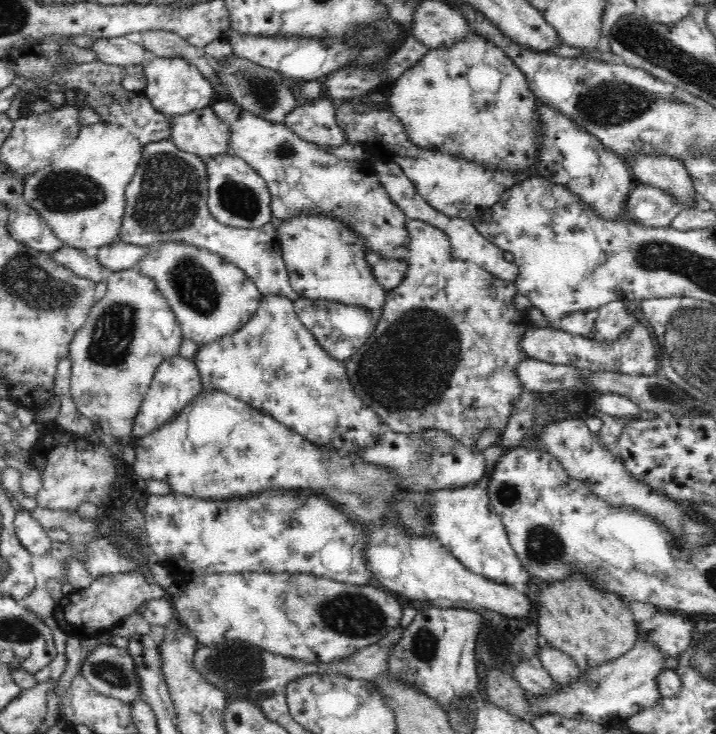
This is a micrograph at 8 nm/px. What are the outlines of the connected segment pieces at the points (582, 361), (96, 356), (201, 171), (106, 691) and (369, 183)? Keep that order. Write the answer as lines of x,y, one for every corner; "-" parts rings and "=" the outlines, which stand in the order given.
638,320
630,332
626,332
622,338
618,338
612,344
602,344
584,338
581,334
575,335
562,329
528,327
521,340
521,349
525,350
530,359
538,359
550,364
566,364
582,370
604,370
633,376
659,374
658,360
654,356
655,349
652,346
650,332
=
137,268
113,272
107,280
108,290
102,300
92,307
86,324
70,342
72,359
70,388
79,411
88,417
102,433
120,441
130,441
132,428
158,365
179,354
183,341
181,327
156,283
140,274
=
171,139
154,141
145,145
137,172
125,192
127,201
119,240
138,246
158,245
167,240
192,244
220,255
224,261
243,270
246,276
252,279
262,297
275,295
292,301
300,298
289,283
289,274
283,261
281,244
278,242
271,222
262,228
232,228
217,222
207,205
208,173
206,173
205,160
190,152
183,152
182,149
175,146
=
98,645
82,662
82,676
103,696
133,705
141,699
136,663
127,649
=
220,97
212,104
212,110
230,129
229,147
234,155
242,158
266,183
270,190
271,211
278,219
288,220
298,213
322,213
351,226
368,245
368,250
388,259
407,259
409,234
404,211
392,202
378,179
378,174
367,161
350,161
338,158
326,151
324,145
314,144
299,137
285,123
273,123
244,110
232,100

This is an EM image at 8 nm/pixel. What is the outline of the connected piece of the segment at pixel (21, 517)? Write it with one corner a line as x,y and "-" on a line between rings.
23,508
17,510
14,524
17,537
30,554
44,556
50,552
50,537
46,534
44,527
35,521
29,510

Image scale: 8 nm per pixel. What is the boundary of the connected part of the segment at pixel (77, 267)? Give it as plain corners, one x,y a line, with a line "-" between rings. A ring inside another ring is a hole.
62,245
50,255
58,264
70,268
70,270
74,271
74,274
82,278
90,279
96,284
102,280
101,264
93,252

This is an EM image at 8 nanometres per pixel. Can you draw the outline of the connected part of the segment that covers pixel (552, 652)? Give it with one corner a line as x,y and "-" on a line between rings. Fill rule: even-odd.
550,644
539,647
537,658
556,683
570,683
578,680
581,669
572,658
552,648

